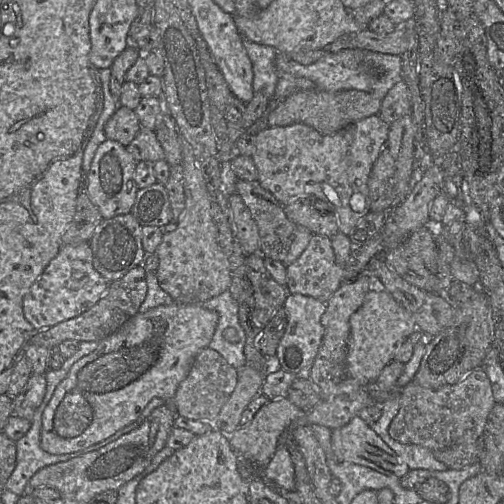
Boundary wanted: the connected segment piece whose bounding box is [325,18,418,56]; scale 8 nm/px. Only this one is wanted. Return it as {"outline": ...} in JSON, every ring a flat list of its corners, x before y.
{"outline":[[414,18,396,25,394,32,379,34,368,28,356,33,342,35,327,48,327,52,337,53,344,49,362,49,383,54,403,55,411,49,418,49,418,35]]}

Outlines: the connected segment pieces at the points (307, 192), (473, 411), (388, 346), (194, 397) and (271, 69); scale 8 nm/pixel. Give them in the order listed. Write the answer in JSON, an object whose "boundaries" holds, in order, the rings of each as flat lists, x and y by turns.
{"boundaries":[[[379,115,356,121,331,135,323,135,306,124,267,127,256,135,256,149,252,155,258,182,283,206,304,197,324,201,334,208,339,232,350,236,361,218,370,212,368,177,382,149,386,147,389,128]],[[477,368,453,385,438,389,424,388,410,382,400,391,400,407,388,433,402,444,415,444,430,450,445,449,461,443,474,443,482,437,488,416,496,401,486,373]],[[372,289,350,317,350,337,346,369,350,377,364,385,374,383,405,340,417,329,409,312,385,289]],[[204,348,196,356,187,377,179,384,172,407,176,415,214,423,237,382,238,370,228,364,216,350]],[[242,37,253,67,253,89,262,92,270,99,276,89,279,72,276,67,278,52,271,46,258,44]]]}

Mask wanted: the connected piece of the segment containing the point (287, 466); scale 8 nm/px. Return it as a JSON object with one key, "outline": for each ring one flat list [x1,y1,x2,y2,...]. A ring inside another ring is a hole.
{"outline":[[290,434,282,440,268,465,263,469,263,475,287,491,295,489,295,470,291,460,288,444]]}

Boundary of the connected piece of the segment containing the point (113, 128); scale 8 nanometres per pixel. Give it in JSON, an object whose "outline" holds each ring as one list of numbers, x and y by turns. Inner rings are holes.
{"outline":[[121,104,105,125,107,139,115,140,125,147,133,141,140,129,136,112]]}

